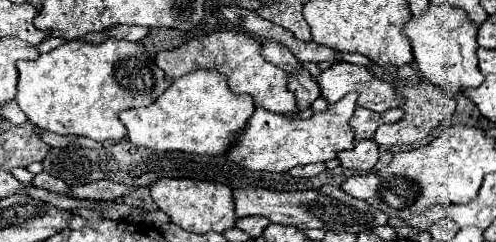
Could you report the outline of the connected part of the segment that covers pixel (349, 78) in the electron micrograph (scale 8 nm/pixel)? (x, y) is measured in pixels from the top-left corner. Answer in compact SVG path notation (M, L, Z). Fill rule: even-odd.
M333 63L329 69L321 71L317 83L327 103L335 103L343 95L355 91L359 93L357 105L365 109L383 113L391 107L399 107L399 97L395 97L395 87L391 83L375 79L369 69L353 63Z

